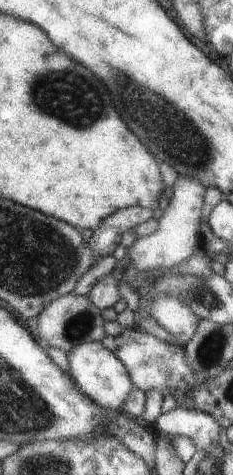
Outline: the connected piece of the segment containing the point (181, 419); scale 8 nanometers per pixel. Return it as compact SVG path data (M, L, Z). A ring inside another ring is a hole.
M178 406L160 414L156 426L164 434L190 438L196 446L196 459L201 455L209 456L214 446L217 421L203 411L194 412Z

